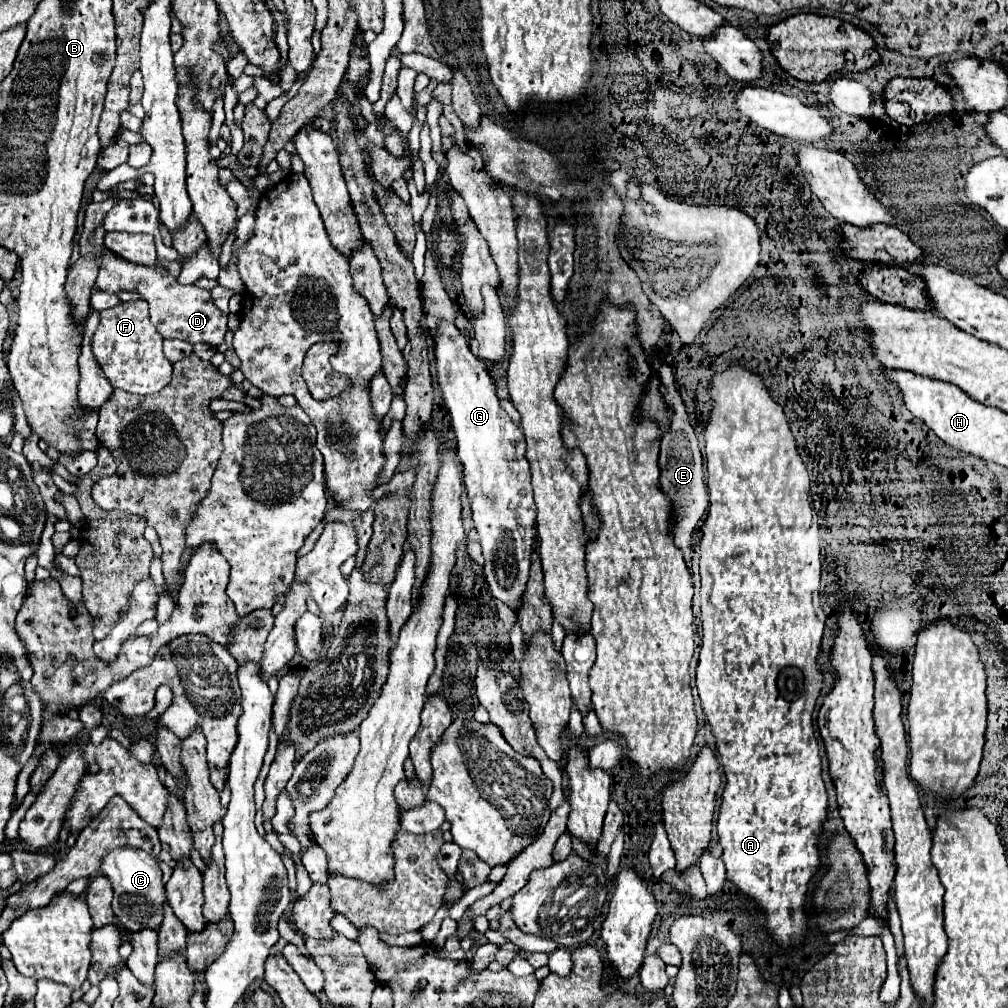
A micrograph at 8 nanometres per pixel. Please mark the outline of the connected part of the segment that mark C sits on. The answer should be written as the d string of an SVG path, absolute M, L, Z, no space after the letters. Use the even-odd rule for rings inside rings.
M132 846L112 848L102 858L100 874L108 876L112 882L112 890L114 890L112 910L128 932L138 932L140 928L146 928L146 926L158 930L166 894L162 884L162 870L148 852L144 852L142 848L132 848Z

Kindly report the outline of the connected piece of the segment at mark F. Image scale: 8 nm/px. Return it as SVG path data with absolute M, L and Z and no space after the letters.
M130 300L100 312L100 328L92 338L92 352L108 382L114 388L122 388L132 394L150 396L162 390L172 378L172 364L162 352L162 336L148 318L146 302Z

